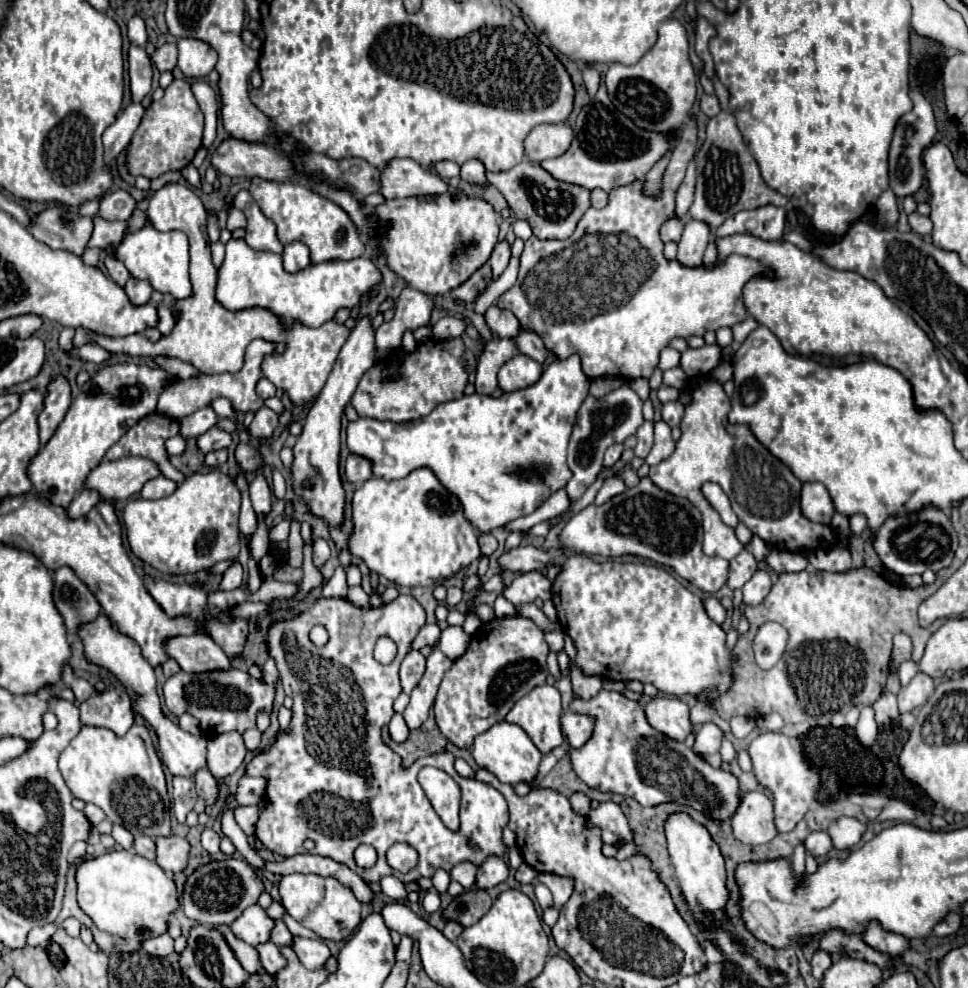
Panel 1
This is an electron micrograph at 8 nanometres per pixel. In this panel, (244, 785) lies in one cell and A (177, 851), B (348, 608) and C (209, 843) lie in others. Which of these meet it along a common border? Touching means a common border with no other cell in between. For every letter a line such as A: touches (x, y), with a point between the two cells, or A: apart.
A: apart
B: touches (264, 777)
C: apart

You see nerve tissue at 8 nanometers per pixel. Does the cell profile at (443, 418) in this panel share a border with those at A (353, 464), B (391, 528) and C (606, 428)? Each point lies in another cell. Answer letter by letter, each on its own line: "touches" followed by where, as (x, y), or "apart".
A: touches (367, 458)
B: touches (441, 484)
C: touches (569, 439)

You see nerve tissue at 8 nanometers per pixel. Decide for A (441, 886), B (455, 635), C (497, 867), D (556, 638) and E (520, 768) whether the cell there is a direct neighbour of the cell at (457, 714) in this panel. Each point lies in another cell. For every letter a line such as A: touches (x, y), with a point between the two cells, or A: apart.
A: apart
B: touches (464, 650)
C: apart
D: touches (546, 643)
E: touches (484, 732)

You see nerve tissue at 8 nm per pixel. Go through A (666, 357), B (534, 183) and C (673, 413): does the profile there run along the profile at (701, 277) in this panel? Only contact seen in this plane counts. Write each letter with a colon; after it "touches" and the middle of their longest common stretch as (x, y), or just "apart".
A: touches (659, 355)
B: touches (565, 237)
C: apart

